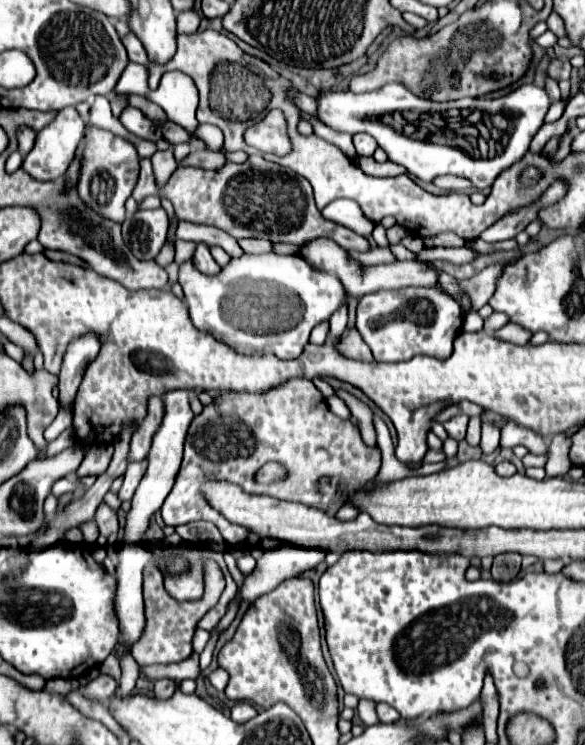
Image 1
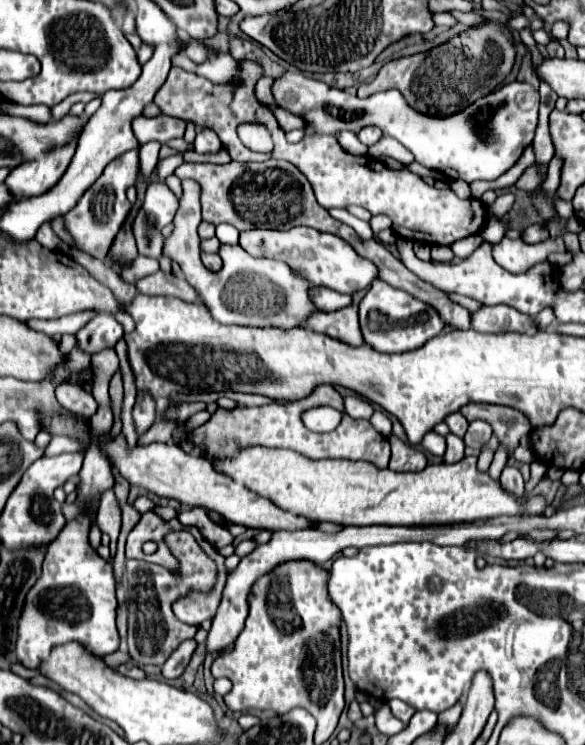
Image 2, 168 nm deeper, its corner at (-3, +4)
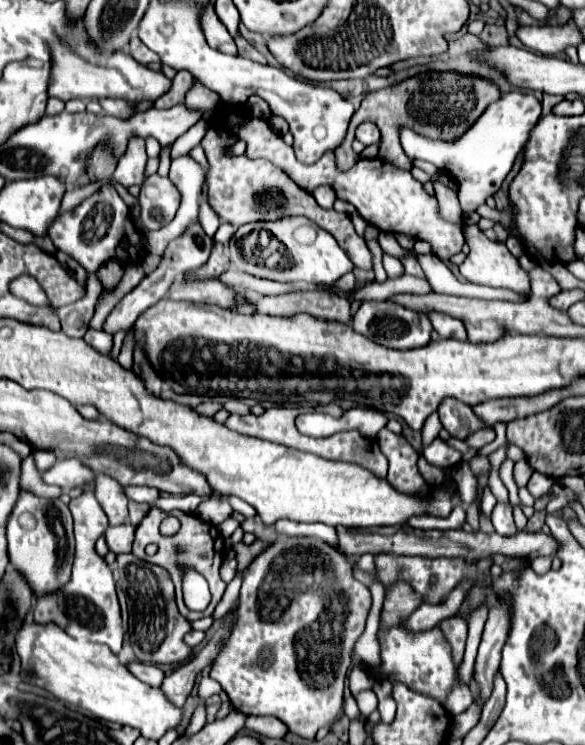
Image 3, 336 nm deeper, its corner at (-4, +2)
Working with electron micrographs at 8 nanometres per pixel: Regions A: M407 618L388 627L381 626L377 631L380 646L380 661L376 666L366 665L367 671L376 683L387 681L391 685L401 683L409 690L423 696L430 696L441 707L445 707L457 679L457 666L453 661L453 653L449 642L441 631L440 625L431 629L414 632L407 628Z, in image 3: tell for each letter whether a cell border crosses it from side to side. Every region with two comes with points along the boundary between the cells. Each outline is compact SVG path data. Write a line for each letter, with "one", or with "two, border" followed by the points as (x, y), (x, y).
A: one

